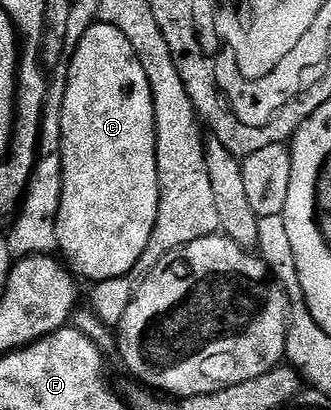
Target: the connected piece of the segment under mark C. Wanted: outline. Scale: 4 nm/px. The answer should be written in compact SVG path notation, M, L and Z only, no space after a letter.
M93 23L87 30L87 34L83 34L83 38L77 43L77 47L72 49L68 60L63 114L61 115L61 125L63 126L63 138L61 139L63 194L59 202L55 244L58 249L61 247L62 254L60 253L60 255L63 257L64 263L78 277L86 276L89 282L129 276L136 269L143 250L147 250L147 242L151 242L151 230L155 230L155 218L159 214L161 187L159 186L159 173L157 173L155 106L153 105L153 95L151 94L151 82L147 82L147 70L143 70L143 62L139 62L139 58L135 54L135 46L131 46L131 42L127 42L127 34L123 34L123 30L119 30L110 24Z

